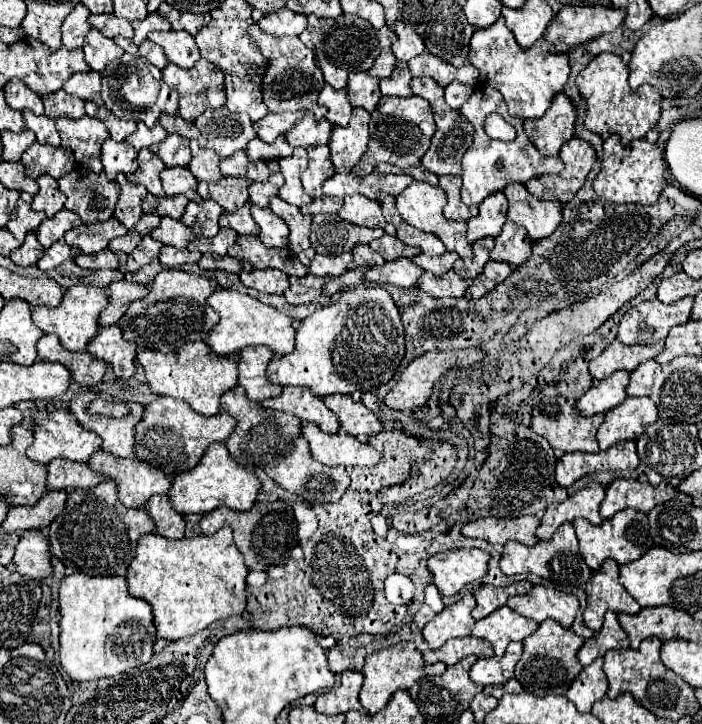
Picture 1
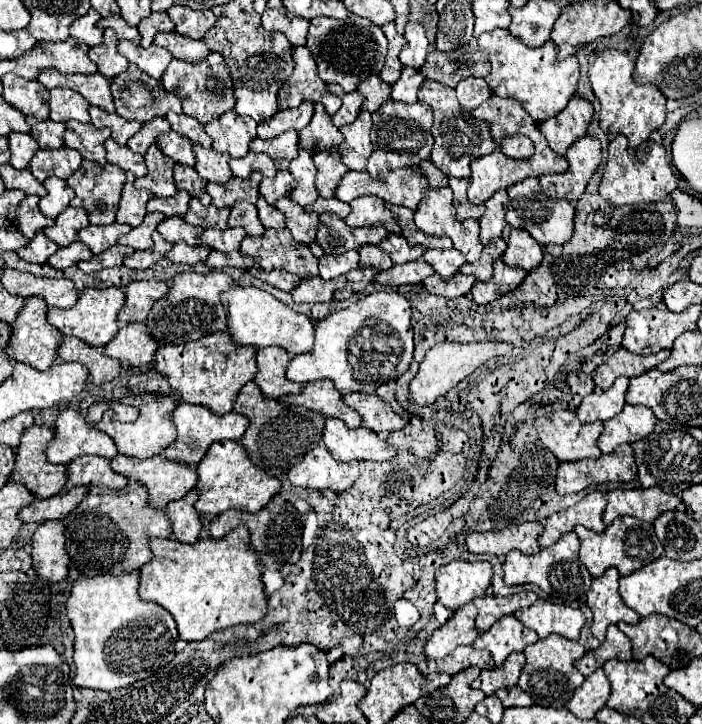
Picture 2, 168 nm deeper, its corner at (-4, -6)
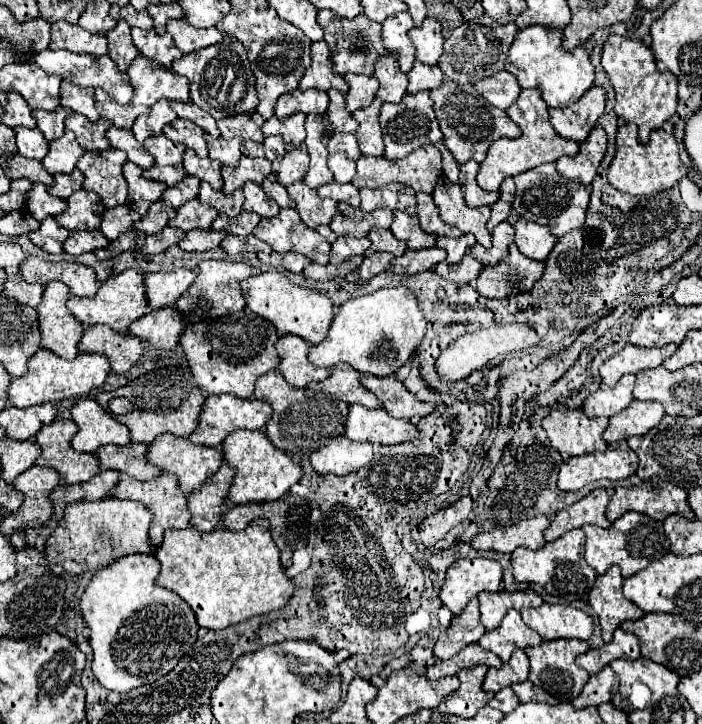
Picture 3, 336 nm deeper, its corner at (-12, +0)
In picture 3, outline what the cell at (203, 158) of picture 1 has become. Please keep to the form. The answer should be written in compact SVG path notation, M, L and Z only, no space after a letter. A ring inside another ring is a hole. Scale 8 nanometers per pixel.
M206 134L206 142L208 142L208 152L214 160L220 160L222 164L236 164L242 156L240 146L242 146L242 138L210 138Z

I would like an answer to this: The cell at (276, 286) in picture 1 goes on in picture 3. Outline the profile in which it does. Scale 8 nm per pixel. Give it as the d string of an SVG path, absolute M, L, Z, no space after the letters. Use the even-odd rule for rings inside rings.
M272 252L272 254L258 254L260 262L264 264L274 264L274 266L280 266L280 268L286 268L290 272L302 272L304 266L308 264L308 258L304 254L296 254L296 252Z

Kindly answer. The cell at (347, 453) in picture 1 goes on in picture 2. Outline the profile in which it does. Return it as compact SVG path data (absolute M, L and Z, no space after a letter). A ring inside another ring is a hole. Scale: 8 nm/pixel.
M326 418L322 442L340 462L348 460L386 462L396 456L396 448L388 446L378 434L366 428L350 430L344 426L344 422L334 418Z

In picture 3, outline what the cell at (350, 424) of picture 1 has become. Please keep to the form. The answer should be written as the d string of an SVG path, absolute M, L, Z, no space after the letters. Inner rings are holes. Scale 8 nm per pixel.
M364 376L362 384L378 396L382 408L386 408L394 418L412 420L434 412L432 404L416 400L416 396L410 394L408 388L396 376L388 376L388 378Z

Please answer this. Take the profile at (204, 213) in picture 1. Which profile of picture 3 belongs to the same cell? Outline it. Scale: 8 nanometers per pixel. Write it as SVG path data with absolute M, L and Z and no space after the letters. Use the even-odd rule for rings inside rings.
M200 182L200 194L198 194L198 198L202 202L208 202L214 208L218 208L218 212L224 212L228 216L238 216L240 210L242 210L244 192L236 190L232 194L224 194L222 190L212 190L212 186L208 186L208 182Z

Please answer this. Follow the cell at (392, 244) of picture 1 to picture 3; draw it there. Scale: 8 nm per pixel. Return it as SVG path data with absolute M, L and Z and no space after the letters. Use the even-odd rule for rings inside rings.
M400 210L394 212L394 222L392 222L390 230L394 232L394 236L398 240L404 240L410 250L422 250L422 248L430 248L436 244L436 236L424 232L420 228L416 216L400 214Z

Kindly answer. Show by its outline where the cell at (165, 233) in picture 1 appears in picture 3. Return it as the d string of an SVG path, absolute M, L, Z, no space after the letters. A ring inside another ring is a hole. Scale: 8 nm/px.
M194 198L178 208L178 216L170 222L170 226L182 228L184 232L210 230L210 224L214 222L216 216L218 216L218 210L214 206L208 206L198 198Z

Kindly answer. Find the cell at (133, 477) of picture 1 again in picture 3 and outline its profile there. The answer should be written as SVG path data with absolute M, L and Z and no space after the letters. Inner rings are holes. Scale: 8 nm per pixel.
M164 434L150 444L148 462L156 464L164 472L172 472L174 476L178 476L180 488L184 490L184 494L192 494L194 490L200 488L200 484L206 482L206 478L216 474L216 470L224 462L224 454L222 454L222 450L216 450L212 446L200 446L200 444L192 444L188 438L180 438L180 436L174 436L174 434Z

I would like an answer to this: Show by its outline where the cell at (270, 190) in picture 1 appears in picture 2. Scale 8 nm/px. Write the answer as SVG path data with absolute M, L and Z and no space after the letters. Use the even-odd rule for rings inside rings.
M288 170L278 172L274 178L264 178L260 182L260 194L268 200L268 204L274 204L276 200L288 196L294 188L294 178Z

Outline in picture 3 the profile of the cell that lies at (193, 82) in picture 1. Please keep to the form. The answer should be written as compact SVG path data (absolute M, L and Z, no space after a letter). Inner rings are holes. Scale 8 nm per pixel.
M226 36L216 46L208 46L190 54L184 54L180 60L172 62L176 74L190 80L190 100L200 106L204 112L212 114L216 120L228 118L240 112L254 112L258 96L254 88L254 74L250 72L250 62L246 48L232 36Z

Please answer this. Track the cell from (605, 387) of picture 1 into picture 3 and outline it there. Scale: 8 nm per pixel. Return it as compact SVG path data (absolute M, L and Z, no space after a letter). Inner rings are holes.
M626 374L620 378L620 382L614 388L600 388L594 394L590 394L584 404L582 412L588 418L596 416L614 416L622 412L632 402L632 388L634 388L634 374Z

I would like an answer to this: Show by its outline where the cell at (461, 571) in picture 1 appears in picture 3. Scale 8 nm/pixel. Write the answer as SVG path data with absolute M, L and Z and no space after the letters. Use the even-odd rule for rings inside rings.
M456 560L446 572L440 600L452 614L460 614L470 602L470 598L478 596L480 592L498 592L500 584L502 566L496 560Z

